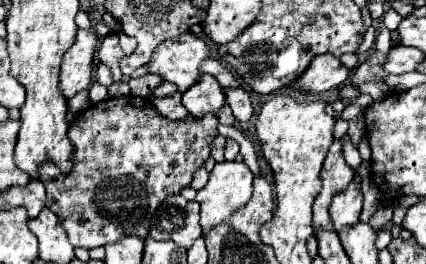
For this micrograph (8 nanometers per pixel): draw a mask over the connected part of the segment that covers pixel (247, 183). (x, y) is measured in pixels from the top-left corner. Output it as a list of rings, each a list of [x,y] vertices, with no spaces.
[[[223,161],[209,173],[207,185],[197,193],[195,201],[201,205],[201,229],[207,233],[215,225],[223,223],[227,215],[237,211],[253,191],[253,173],[241,161]]]

